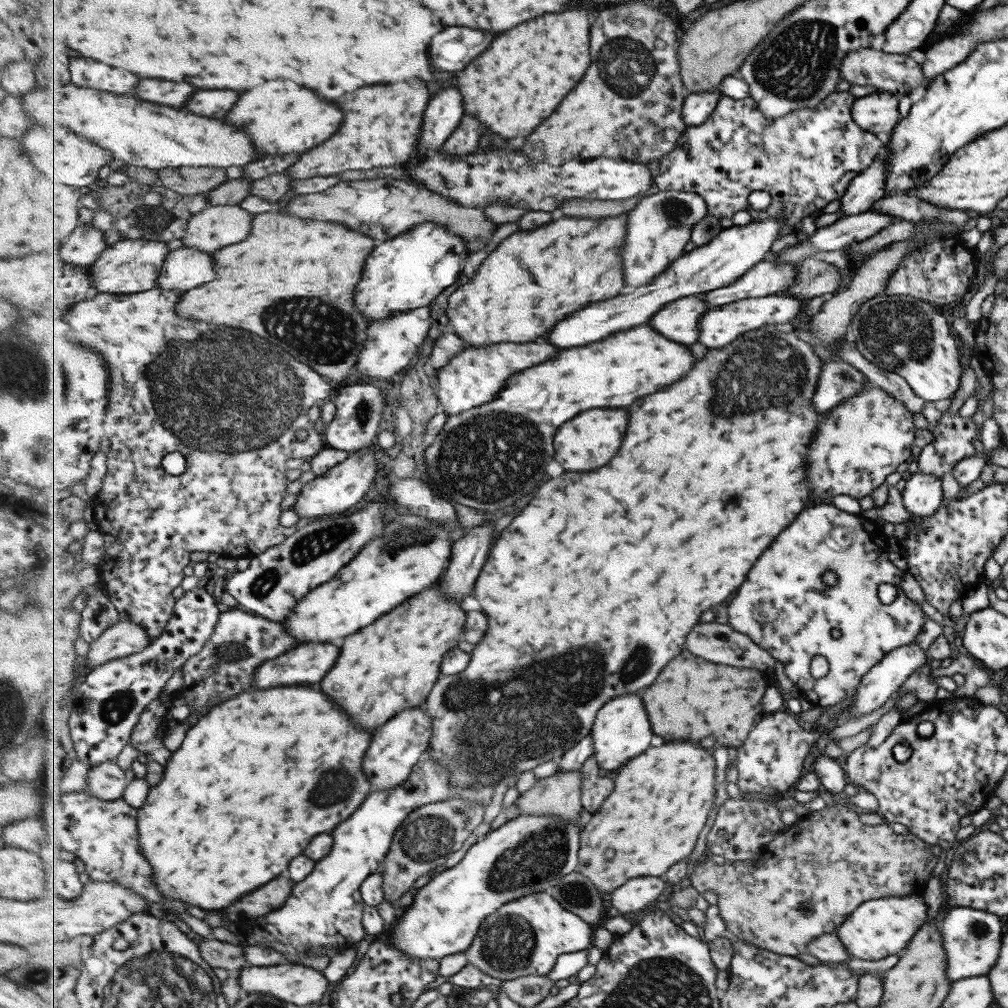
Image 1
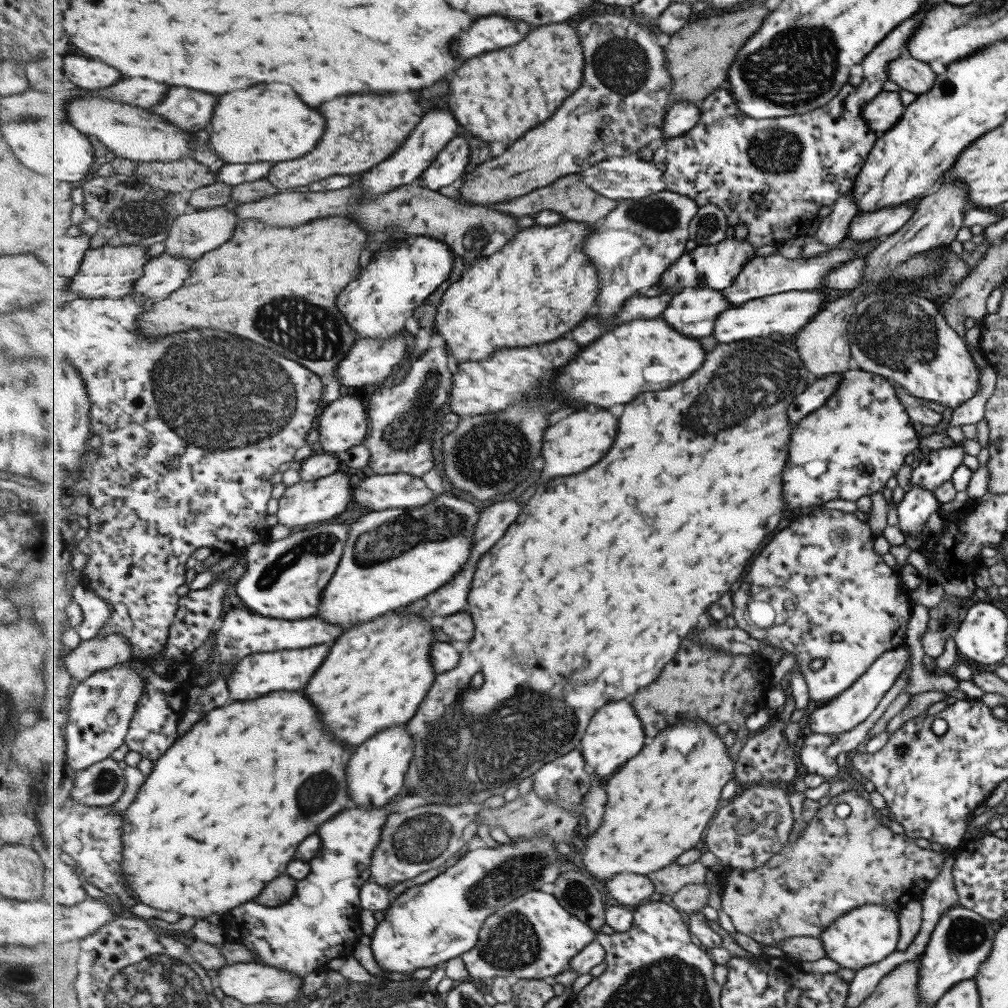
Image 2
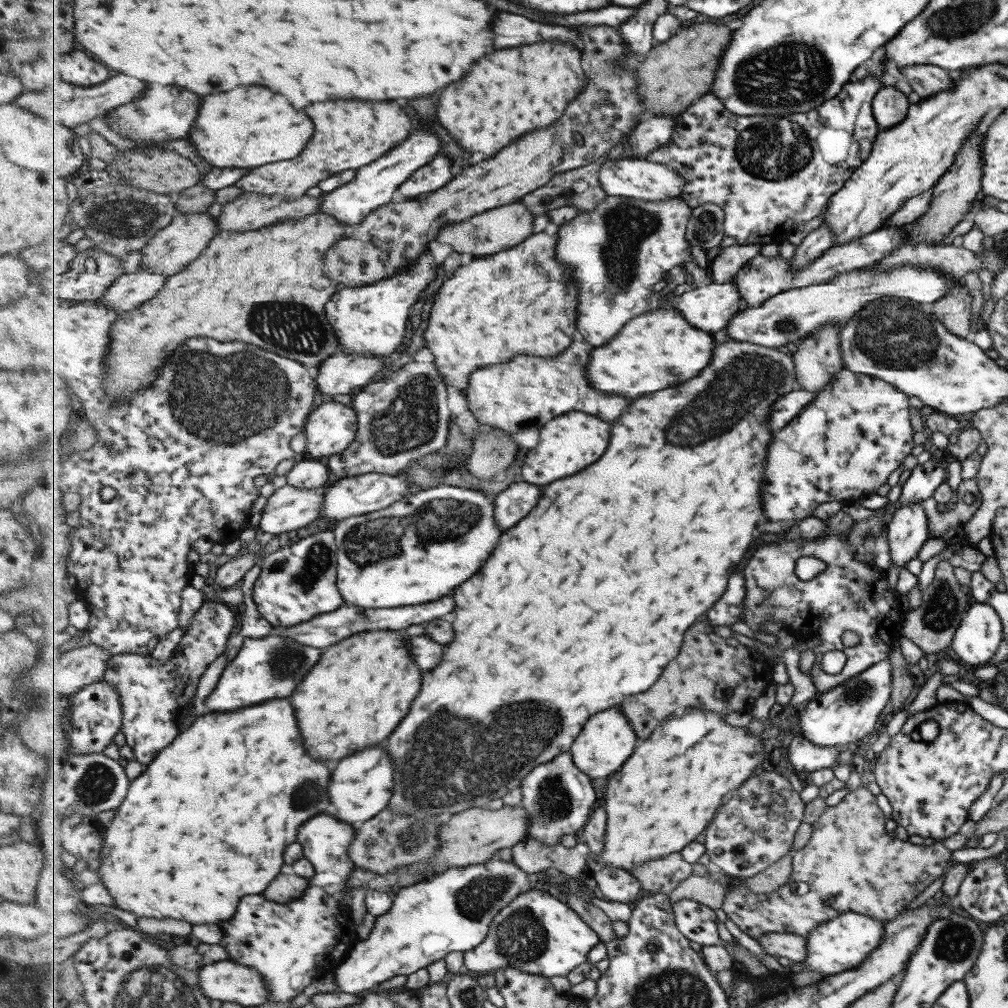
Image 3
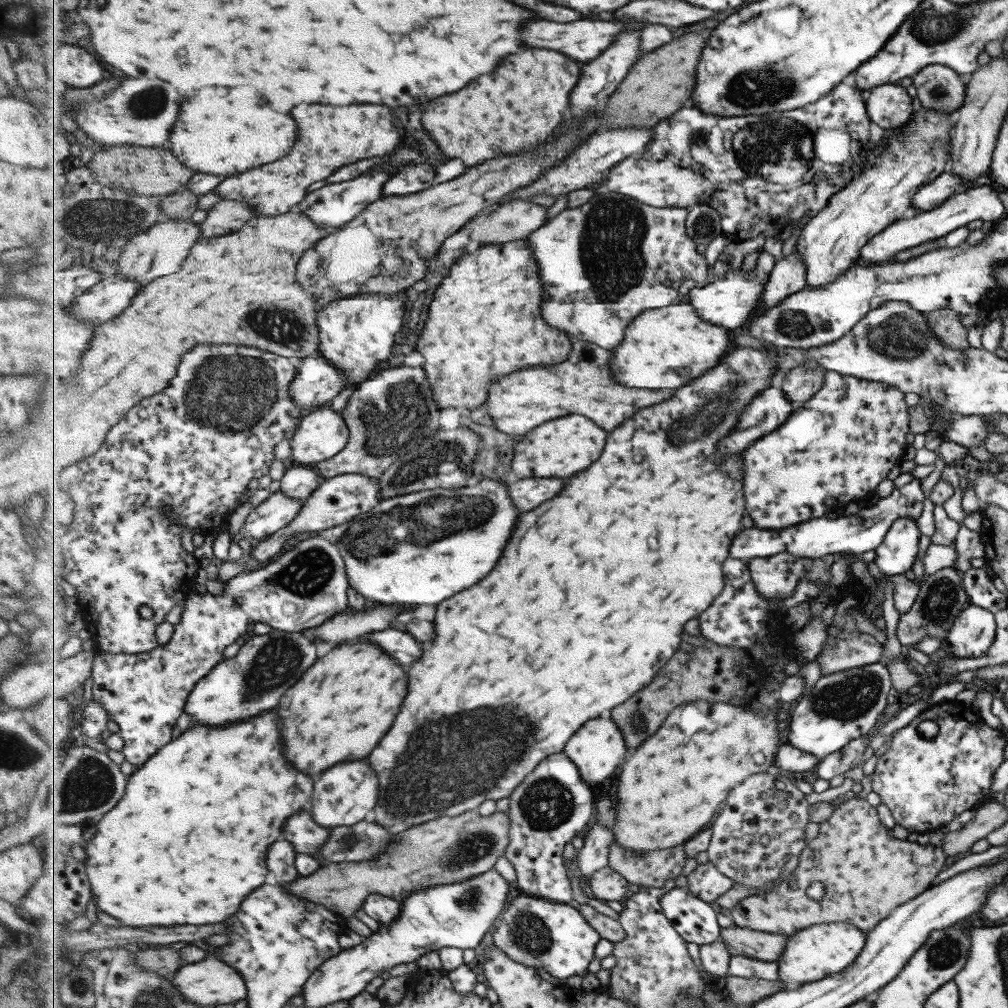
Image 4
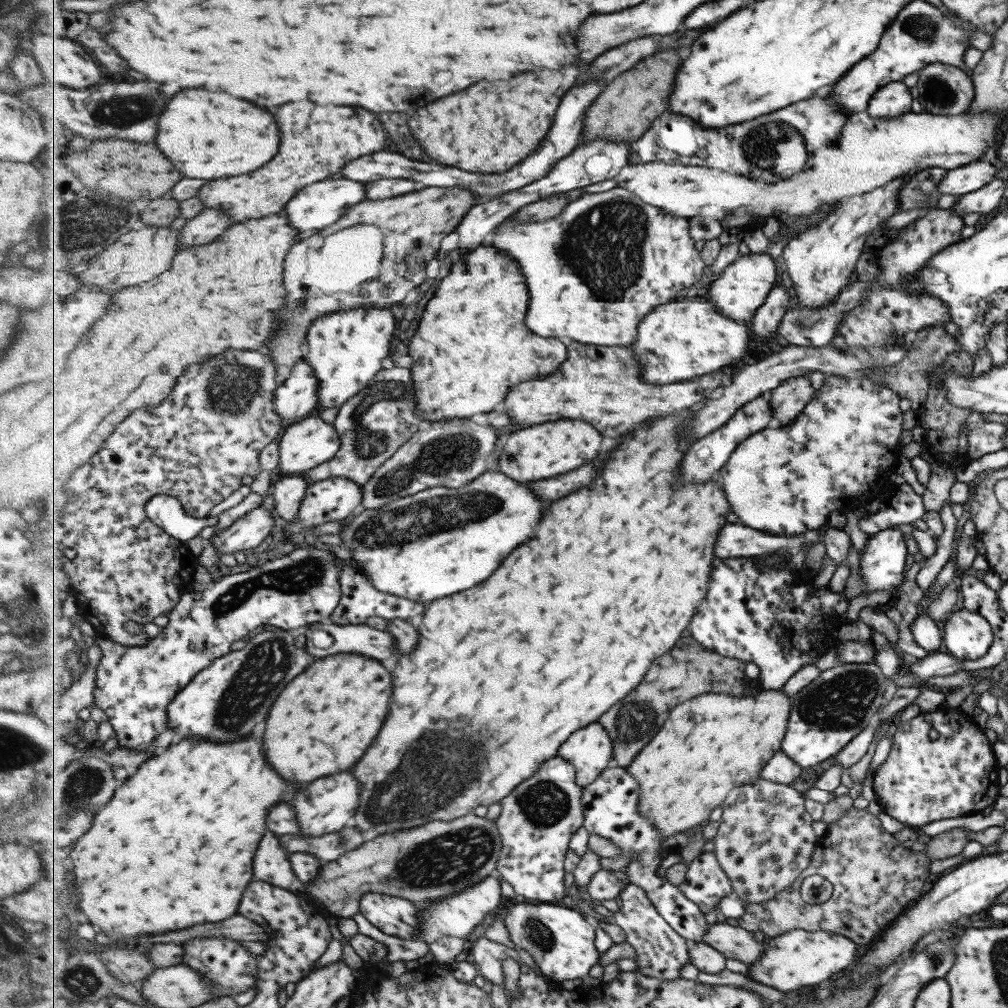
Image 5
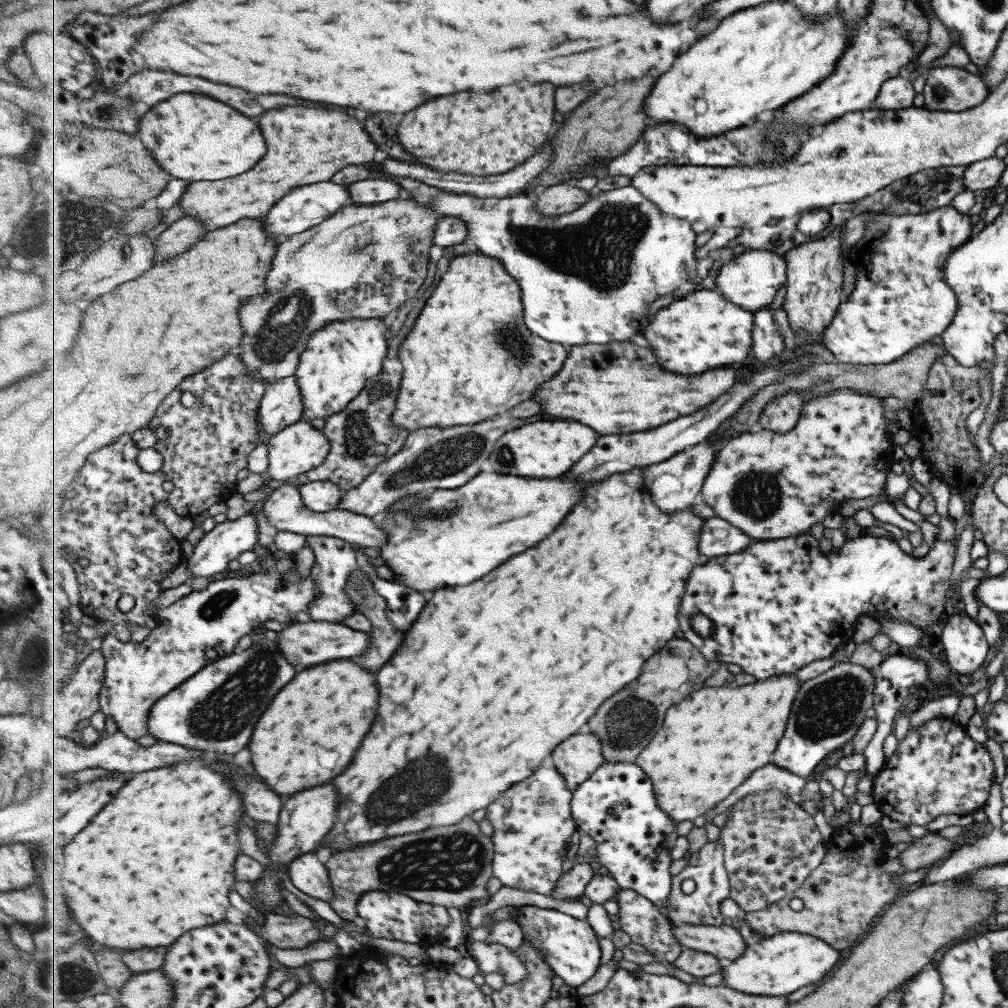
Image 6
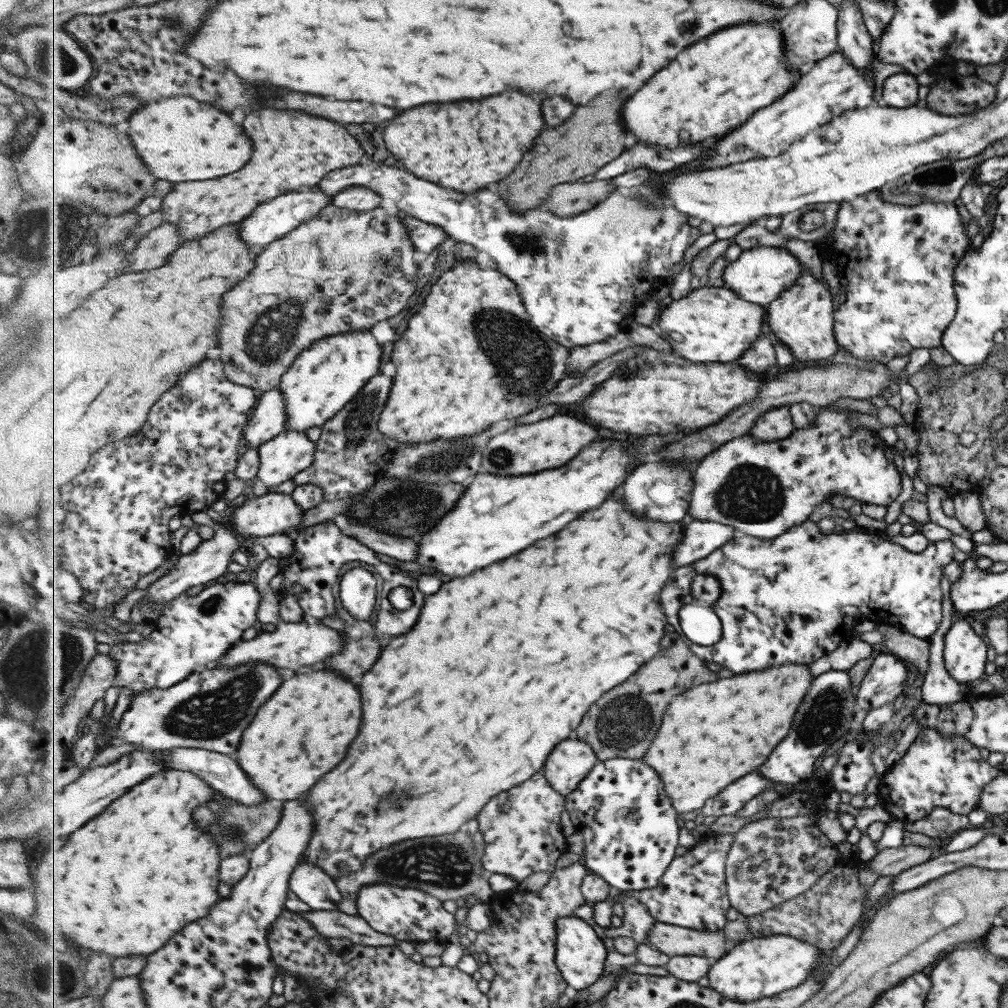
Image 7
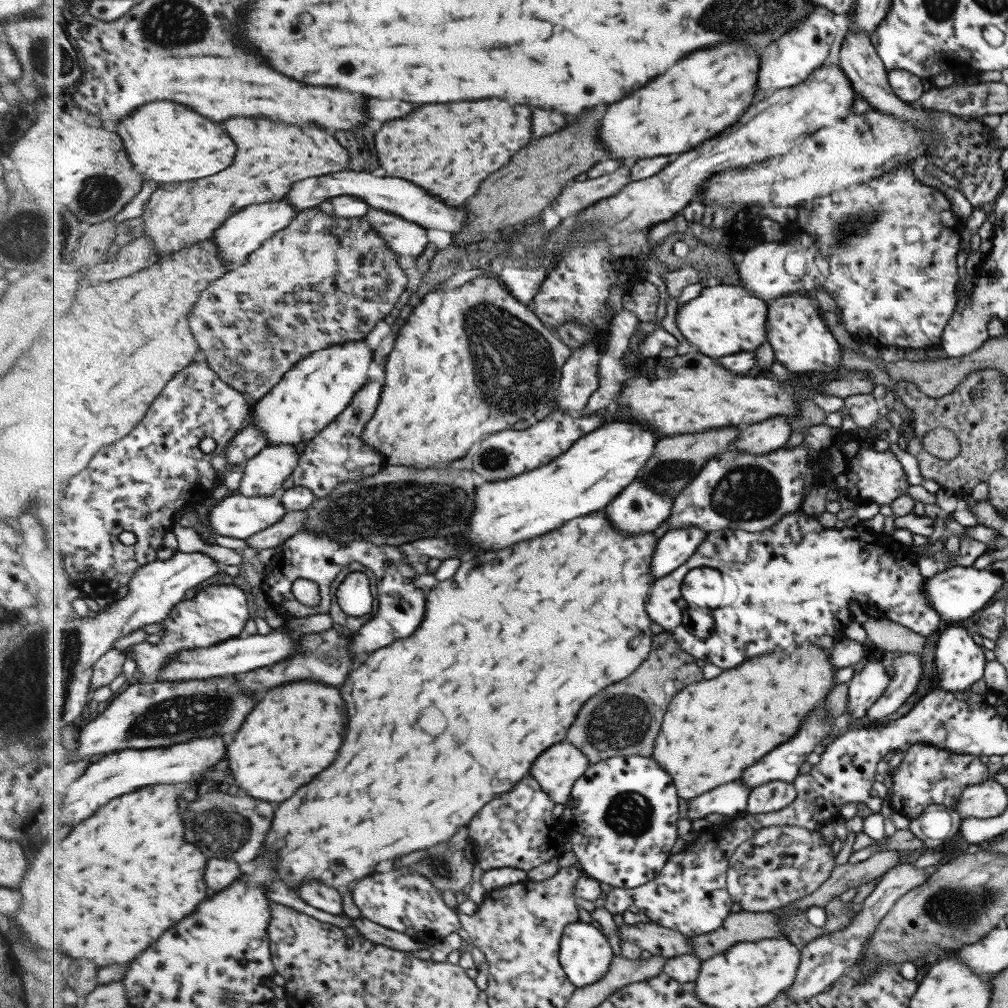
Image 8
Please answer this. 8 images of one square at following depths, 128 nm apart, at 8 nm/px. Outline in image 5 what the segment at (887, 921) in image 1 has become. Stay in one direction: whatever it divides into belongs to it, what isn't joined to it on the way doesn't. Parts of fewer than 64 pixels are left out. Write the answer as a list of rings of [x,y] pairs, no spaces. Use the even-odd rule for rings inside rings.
[[[791,930],[782,936],[771,938],[764,956],[751,963],[750,978],[785,993],[802,990],[806,986],[820,984],[845,972],[858,960],[862,949],[842,934],[824,930]]]

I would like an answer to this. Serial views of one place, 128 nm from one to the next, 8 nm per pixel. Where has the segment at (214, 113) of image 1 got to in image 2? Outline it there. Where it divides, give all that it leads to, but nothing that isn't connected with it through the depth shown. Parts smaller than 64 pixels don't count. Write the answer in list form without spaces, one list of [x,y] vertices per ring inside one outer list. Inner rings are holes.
[[[172,88],[170,96],[166,96],[162,104],[150,107],[149,110],[165,116],[174,124],[182,126],[183,130],[200,130],[206,128],[214,116],[218,106],[218,96],[206,94],[202,90],[190,88]]]

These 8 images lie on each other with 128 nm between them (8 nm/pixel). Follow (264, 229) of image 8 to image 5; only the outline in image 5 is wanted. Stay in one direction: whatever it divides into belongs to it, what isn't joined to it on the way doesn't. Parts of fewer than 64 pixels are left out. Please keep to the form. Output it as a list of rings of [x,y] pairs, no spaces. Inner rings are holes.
[[[349,179],[326,180],[303,188],[295,196],[295,199],[288,204],[288,208],[283,214],[290,217],[291,224],[298,228],[300,232],[308,232],[308,230],[321,231],[335,225],[354,206],[366,202],[368,200],[367,194],[367,183],[365,182]]]

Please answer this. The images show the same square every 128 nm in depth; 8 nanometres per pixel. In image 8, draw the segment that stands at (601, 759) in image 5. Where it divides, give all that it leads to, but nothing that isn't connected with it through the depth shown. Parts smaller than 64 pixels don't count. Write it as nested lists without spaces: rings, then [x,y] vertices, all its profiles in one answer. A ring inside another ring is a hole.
[[[567,740],[546,750],[531,776],[535,776],[543,789],[552,795],[557,803],[564,805],[571,800],[576,783],[587,773],[592,761],[575,743]]]

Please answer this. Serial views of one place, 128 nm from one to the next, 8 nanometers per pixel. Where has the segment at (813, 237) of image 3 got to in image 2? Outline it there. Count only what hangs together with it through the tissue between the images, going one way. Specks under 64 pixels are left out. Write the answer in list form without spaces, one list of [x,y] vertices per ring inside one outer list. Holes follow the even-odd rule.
[[[851,191],[838,198],[832,213],[823,218],[816,232],[816,240],[826,246],[836,246],[847,238],[849,224],[859,214]]]

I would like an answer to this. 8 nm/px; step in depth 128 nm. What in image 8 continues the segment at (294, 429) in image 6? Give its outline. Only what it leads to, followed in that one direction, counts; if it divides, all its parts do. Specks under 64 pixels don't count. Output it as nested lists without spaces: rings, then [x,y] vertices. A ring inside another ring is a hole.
[[[272,444],[248,462],[236,493],[254,496],[277,496],[286,480],[301,465],[296,444]]]

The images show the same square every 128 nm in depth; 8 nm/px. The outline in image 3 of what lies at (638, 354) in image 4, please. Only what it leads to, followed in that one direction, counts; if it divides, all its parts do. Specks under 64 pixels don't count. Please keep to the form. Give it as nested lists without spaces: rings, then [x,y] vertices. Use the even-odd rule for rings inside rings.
[[[656,309],[644,313],[640,318],[631,320],[620,336],[608,344],[595,347],[592,357],[592,382],[600,386],[600,390],[608,394],[624,394],[628,398],[640,398],[648,392],[660,392],[682,382],[688,382],[702,374],[704,368],[712,364],[714,350],[720,344],[716,342],[712,331],[702,330],[684,318],[684,313],[678,309]]]

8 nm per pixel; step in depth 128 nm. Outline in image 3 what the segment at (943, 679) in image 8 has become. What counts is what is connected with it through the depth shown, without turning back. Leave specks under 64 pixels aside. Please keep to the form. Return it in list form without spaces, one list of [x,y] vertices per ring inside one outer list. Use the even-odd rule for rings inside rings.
[[[971,601],[949,647],[966,663],[986,664],[1004,640],[1002,632],[1002,621],[994,608]]]

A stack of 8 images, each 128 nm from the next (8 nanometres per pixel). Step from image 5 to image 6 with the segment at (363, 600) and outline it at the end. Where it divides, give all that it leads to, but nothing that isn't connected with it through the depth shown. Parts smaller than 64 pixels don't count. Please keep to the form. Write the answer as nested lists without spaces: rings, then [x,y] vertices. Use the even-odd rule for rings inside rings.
[[[312,535],[309,536],[307,545],[315,551],[315,563],[312,567],[311,575],[317,580],[317,590],[319,590],[317,599],[309,608],[307,619],[313,622],[342,623],[346,622],[346,618],[350,618],[350,615],[354,615],[354,604],[346,593],[346,578],[352,580],[358,570],[369,574],[375,589],[387,601],[386,611],[396,629],[400,629],[400,631],[408,630],[422,616],[424,608],[429,603],[428,598],[430,598],[430,595],[422,594],[422,592],[418,592],[418,590],[408,585],[380,578],[374,572],[376,566],[372,564],[370,556],[367,556],[364,550],[356,548],[354,543],[334,536]]]

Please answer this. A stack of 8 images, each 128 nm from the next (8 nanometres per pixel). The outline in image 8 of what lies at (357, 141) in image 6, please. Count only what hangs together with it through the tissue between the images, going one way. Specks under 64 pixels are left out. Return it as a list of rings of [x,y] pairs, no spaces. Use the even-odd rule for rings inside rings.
[[[258,116],[227,120],[228,134],[236,138],[240,154],[230,170],[216,178],[162,185],[152,195],[144,218],[145,234],[153,238],[157,254],[165,258],[213,238],[215,232],[232,216],[253,205],[282,201],[298,181],[320,178],[350,168],[350,151],[340,144],[333,130],[318,123],[300,128],[273,118]]]

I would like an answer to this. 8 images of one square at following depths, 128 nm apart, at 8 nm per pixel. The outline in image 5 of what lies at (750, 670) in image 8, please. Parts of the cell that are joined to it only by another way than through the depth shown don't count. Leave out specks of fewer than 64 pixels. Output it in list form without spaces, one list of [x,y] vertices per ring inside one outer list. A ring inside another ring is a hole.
[[[766,690],[747,697],[708,693],[677,706],[666,722],[666,728],[628,768],[643,786],[640,812],[650,817],[665,834],[687,834],[702,828],[716,806],[723,805],[733,789],[746,786],[760,778],[764,767],[783,750],[790,729],[794,699],[786,690]]]

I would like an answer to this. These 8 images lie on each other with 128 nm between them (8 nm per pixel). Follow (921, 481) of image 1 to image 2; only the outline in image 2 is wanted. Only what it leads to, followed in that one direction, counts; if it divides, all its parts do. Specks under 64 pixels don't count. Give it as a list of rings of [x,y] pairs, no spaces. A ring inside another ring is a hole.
[[[911,485],[910,491],[905,492],[901,503],[896,507],[898,528],[903,534],[922,537],[926,521],[933,512],[940,513],[940,505],[932,490]]]

